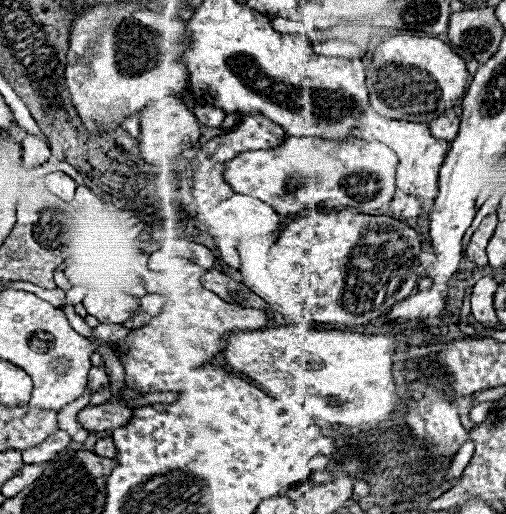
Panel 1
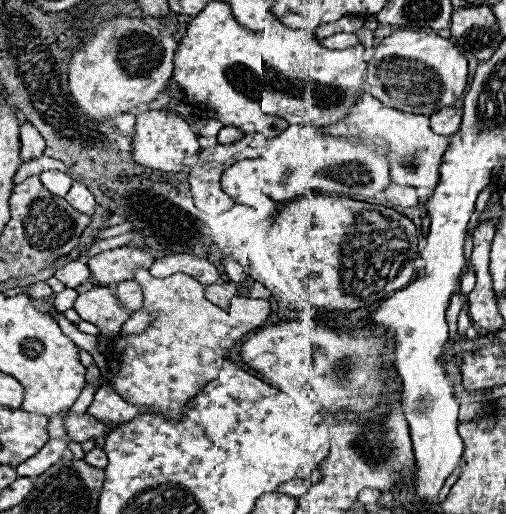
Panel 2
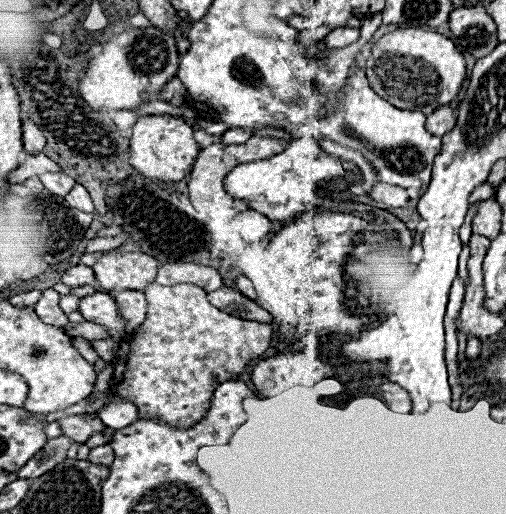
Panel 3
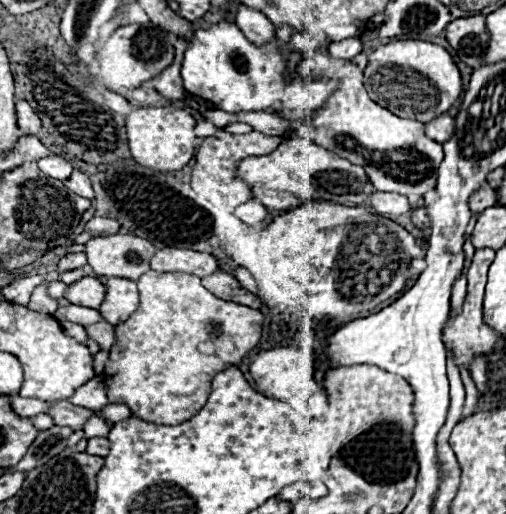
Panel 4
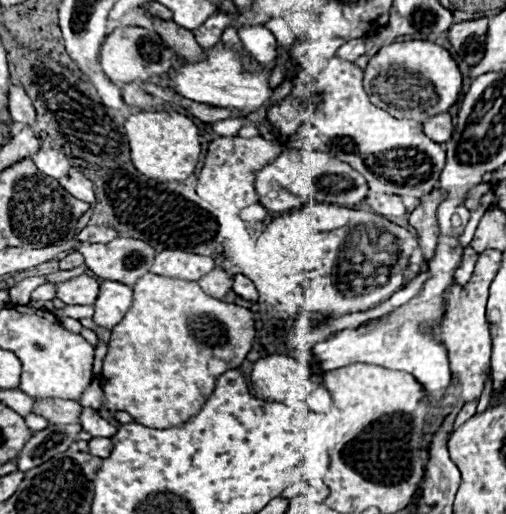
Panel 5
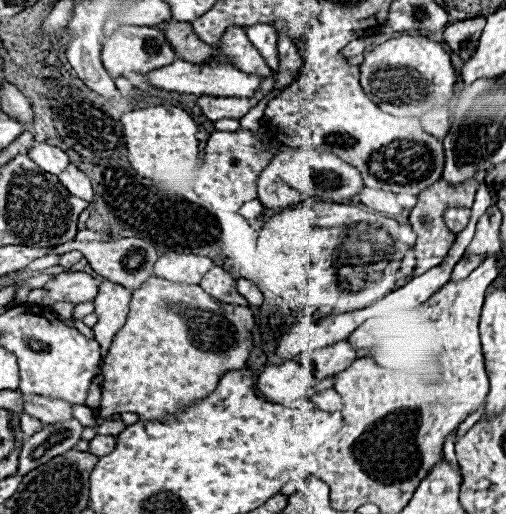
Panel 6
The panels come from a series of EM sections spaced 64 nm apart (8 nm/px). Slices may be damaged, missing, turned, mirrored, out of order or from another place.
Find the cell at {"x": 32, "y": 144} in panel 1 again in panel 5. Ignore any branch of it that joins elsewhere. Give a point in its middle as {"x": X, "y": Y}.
{"x": 19, "y": 104}

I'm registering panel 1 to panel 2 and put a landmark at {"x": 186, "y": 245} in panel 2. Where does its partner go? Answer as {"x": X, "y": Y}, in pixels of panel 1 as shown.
{"x": 181, "y": 232}

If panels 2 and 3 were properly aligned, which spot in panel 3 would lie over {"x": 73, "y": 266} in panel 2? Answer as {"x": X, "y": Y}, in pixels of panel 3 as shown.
{"x": 79, "y": 270}

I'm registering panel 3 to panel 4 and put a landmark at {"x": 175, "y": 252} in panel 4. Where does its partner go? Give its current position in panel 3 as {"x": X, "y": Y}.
{"x": 178, "y": 268}

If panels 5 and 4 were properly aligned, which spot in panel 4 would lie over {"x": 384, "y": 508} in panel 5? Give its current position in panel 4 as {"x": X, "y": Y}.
{"x": 387, "y": 507}

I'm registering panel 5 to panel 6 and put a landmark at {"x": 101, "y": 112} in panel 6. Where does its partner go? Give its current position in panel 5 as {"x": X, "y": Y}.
{"x": 100, "y": 111}

